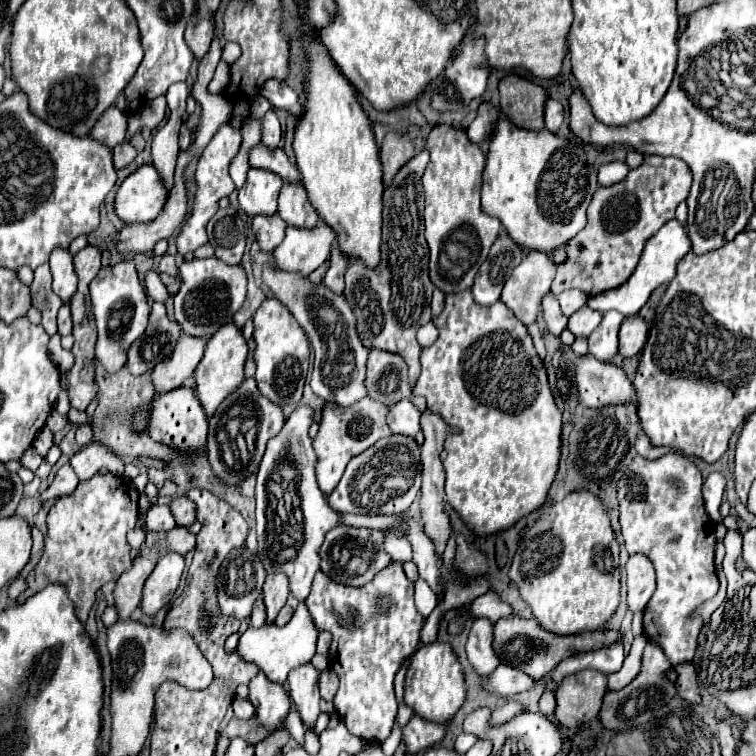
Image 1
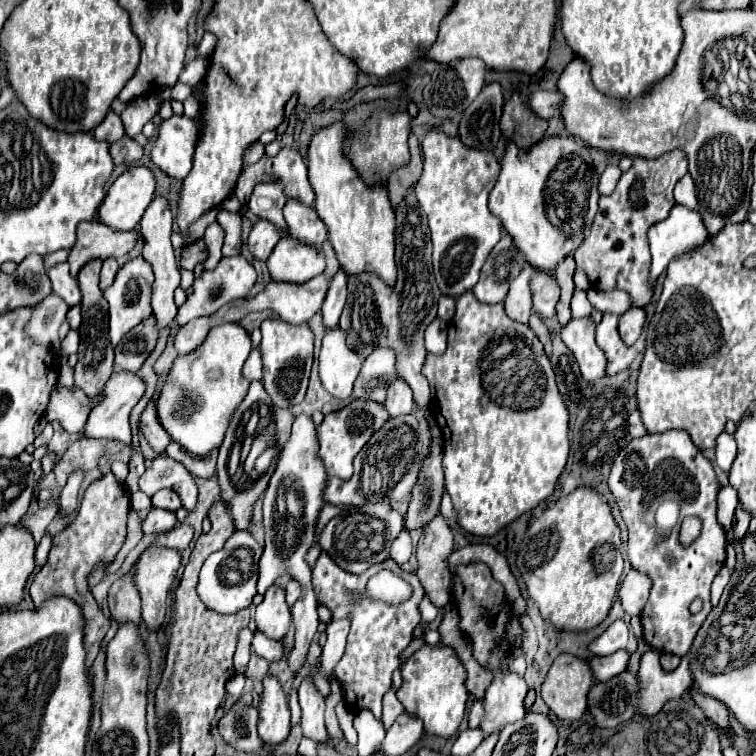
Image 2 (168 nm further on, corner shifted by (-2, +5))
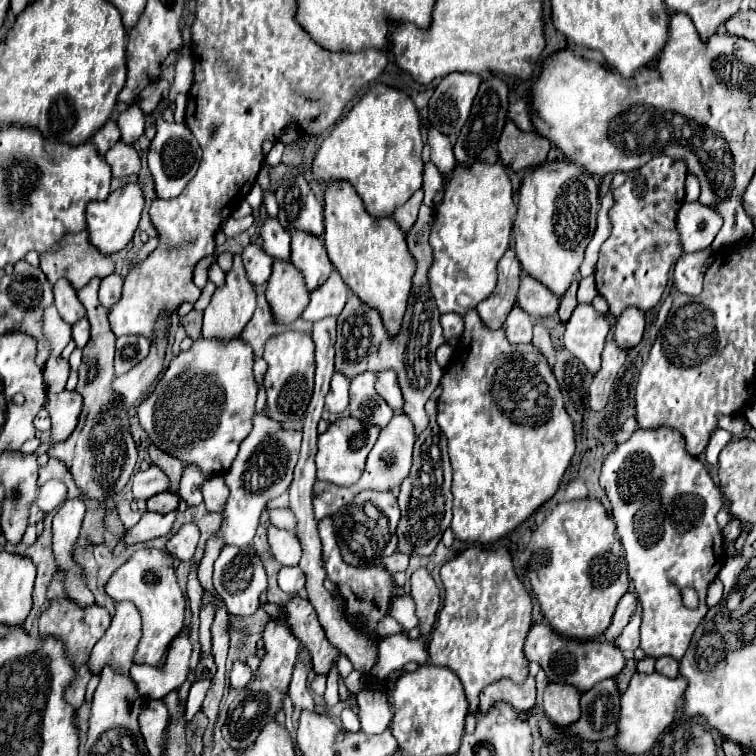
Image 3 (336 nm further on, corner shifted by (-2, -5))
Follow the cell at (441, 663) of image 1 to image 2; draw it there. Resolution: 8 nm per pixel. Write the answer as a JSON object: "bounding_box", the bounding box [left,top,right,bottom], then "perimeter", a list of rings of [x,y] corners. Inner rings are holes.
{"bounding_box":[396,645,468,737],"perimeter":[[[424,645],[402,665],[402,687],[396,695],[408,715],[414,715],[424,721],[426,733],[452,737],[464,719],[464,709],[468,701],[464,665],[446,645]]]}

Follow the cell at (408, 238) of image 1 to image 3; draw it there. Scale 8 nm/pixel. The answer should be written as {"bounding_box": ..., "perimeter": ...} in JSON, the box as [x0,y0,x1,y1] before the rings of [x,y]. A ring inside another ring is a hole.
{"bounding_box":[336,207,456,435],"perimeter":[[[422,207],[416,225],[406,235],[408,249],[416,259],[416,275],[412,293],[408,299],[408,309],[402,321],[402,331],[398,337],[390,339],[378,311],[364,305],[356,295],[350,295],[344,311],[338,315],[338,327],[340,335],[336,339],[336,371],[346,375],[348,379],[354,379],[360,373],[366,371],[382,371],[386,367],[392,367],[398,373],[398,381],[404,393],[404,413],[414,423],[416,435],[420,435],[428,425],[428,413],[424,409],[426,401],[432,397],[436,387],[440,385],[440,379],[444,375],[444,369],[436,363],[436,349],[444,343],[456,345],[456,341],[446,341],[440,327],[440,313],[434,303],[434,295],[428,287],[428,267],[432,265],[432,247],[428,243],[430,231],[434,223],[434,211],[430,207]]]}

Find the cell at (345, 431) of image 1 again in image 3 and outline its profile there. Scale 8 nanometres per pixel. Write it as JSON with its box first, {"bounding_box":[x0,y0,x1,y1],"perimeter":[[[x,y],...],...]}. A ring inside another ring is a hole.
{"bounding_box":[316,415,380,487],"perimeter":[[[350,415],[334,421],[328,427],[328,431],[318,437],[318,443],[316,443],[316,447],[318,447],[318,453],[316,453],[318,479],[328,481],[328,483],[336,483],[336,485],[342,485],[342,487],[356,483],[360,479],[360,475],[364,473],[366,457],[368,457],[370,449],[374,447],[378,433],[380,433],[380,429],[376,425],[358,423]]]}

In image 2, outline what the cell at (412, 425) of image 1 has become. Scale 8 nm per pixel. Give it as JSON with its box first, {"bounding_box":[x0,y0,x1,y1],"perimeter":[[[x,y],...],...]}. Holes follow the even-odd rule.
{"bounding_box":[386,381,416,417],"perimeter":[[[394,381],[388,387],[388,397],[386,397],[386,411],[390,413],[390,417],[400,417],[400,415],[410,415],[416,407],[414,397],[412,397],[412,389],[402,381]]]}

